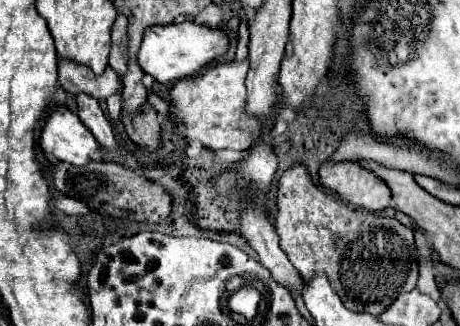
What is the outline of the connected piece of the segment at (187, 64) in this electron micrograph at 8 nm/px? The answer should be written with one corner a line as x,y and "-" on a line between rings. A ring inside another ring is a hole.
184,21
180,25
172,23
166,27
152,27
142,41
138,51
138,63
144,73
152,75
158,83
174,83
184,77
192,77
206,63
222,57
228,49
228,35
222,29
210,29
194,21

